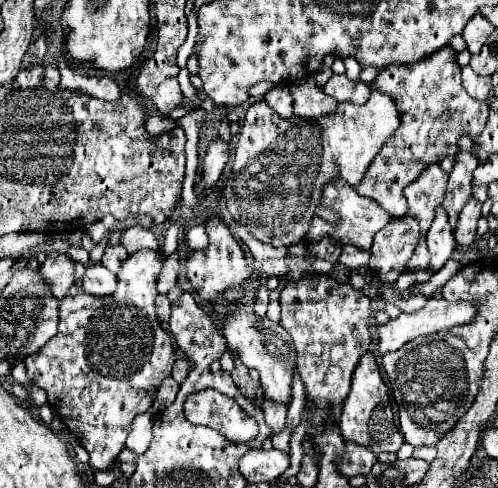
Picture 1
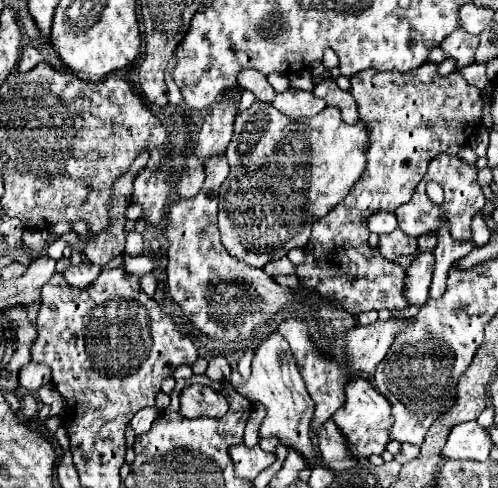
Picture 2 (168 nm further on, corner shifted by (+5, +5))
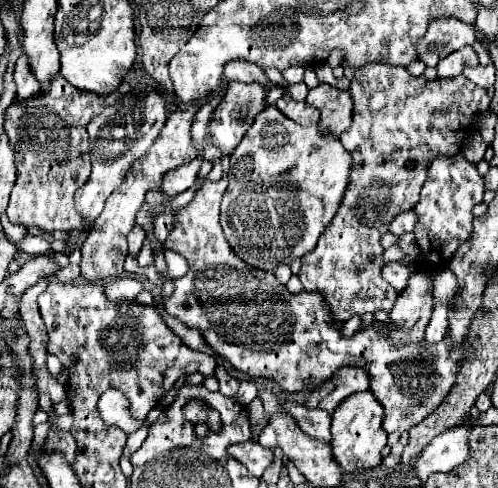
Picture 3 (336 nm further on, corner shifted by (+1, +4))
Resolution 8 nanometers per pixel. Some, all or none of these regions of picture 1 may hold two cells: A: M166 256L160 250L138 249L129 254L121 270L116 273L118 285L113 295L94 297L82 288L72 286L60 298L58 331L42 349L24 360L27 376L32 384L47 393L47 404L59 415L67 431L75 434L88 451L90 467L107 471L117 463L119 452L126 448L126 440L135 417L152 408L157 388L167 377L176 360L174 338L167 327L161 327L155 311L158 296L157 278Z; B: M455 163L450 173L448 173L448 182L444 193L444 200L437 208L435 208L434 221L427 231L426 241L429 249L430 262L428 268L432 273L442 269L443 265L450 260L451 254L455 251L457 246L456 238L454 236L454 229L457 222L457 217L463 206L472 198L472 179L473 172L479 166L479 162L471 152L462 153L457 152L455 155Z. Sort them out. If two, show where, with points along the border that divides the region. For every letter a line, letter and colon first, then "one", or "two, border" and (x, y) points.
A: one
B: two, border (442, 203), (449, 223), (454, 228)

